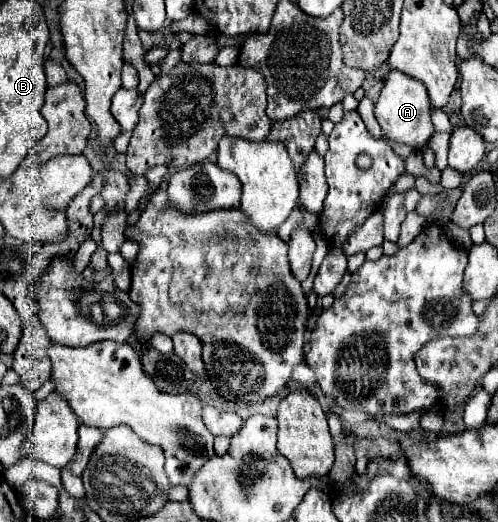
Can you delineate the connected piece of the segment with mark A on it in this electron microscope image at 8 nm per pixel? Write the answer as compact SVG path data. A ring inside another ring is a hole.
M389 70L373 112L389 142L399 142L399 144L409 144L413 148L421 148L427 144L427 140L433 134L429 96L427 96L425 86L419 80L399 70Z

